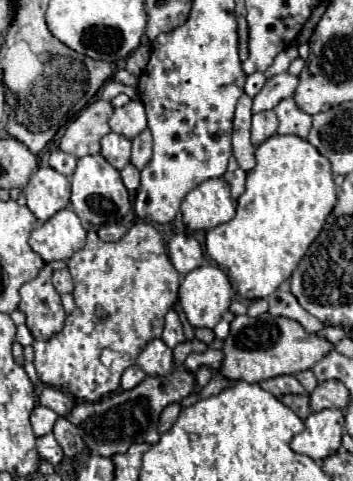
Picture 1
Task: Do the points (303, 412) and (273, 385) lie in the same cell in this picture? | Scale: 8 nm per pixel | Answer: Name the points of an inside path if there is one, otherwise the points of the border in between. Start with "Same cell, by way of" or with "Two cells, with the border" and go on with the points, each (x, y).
Two cells, with the border (280, 398), (286, 396), (287, 394), (301, 395), (306, 393)

